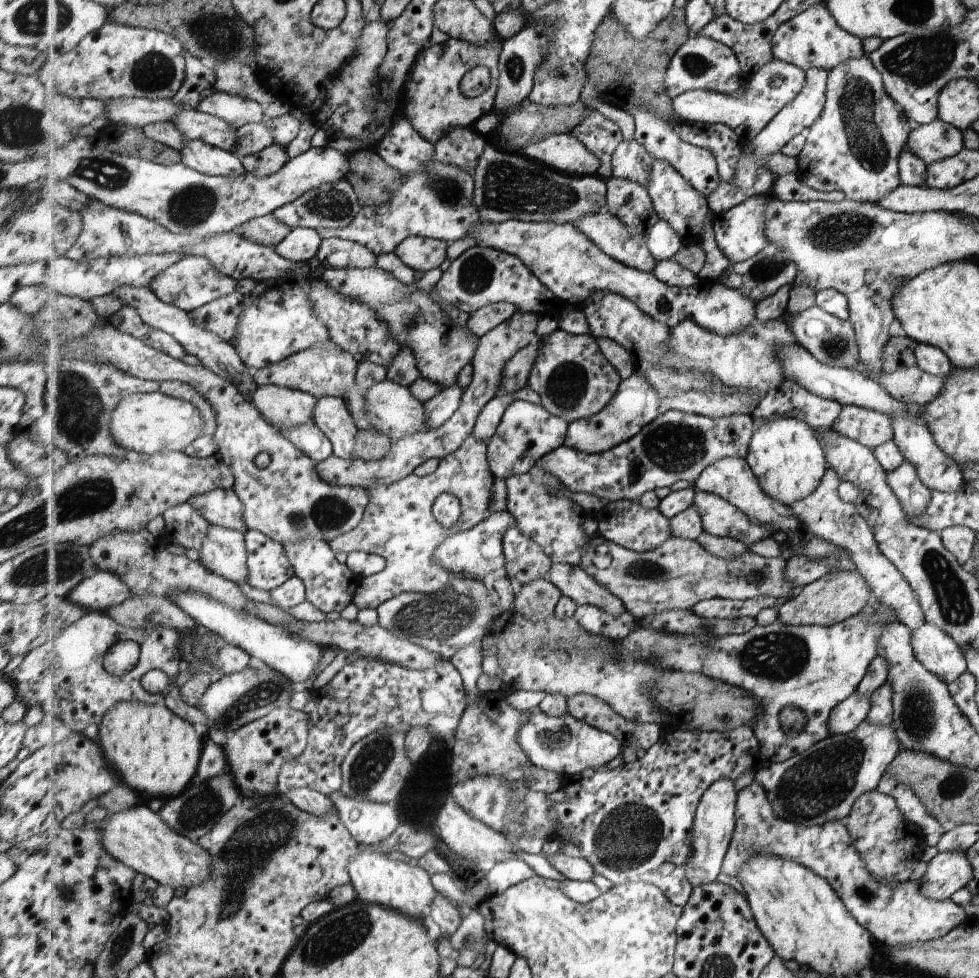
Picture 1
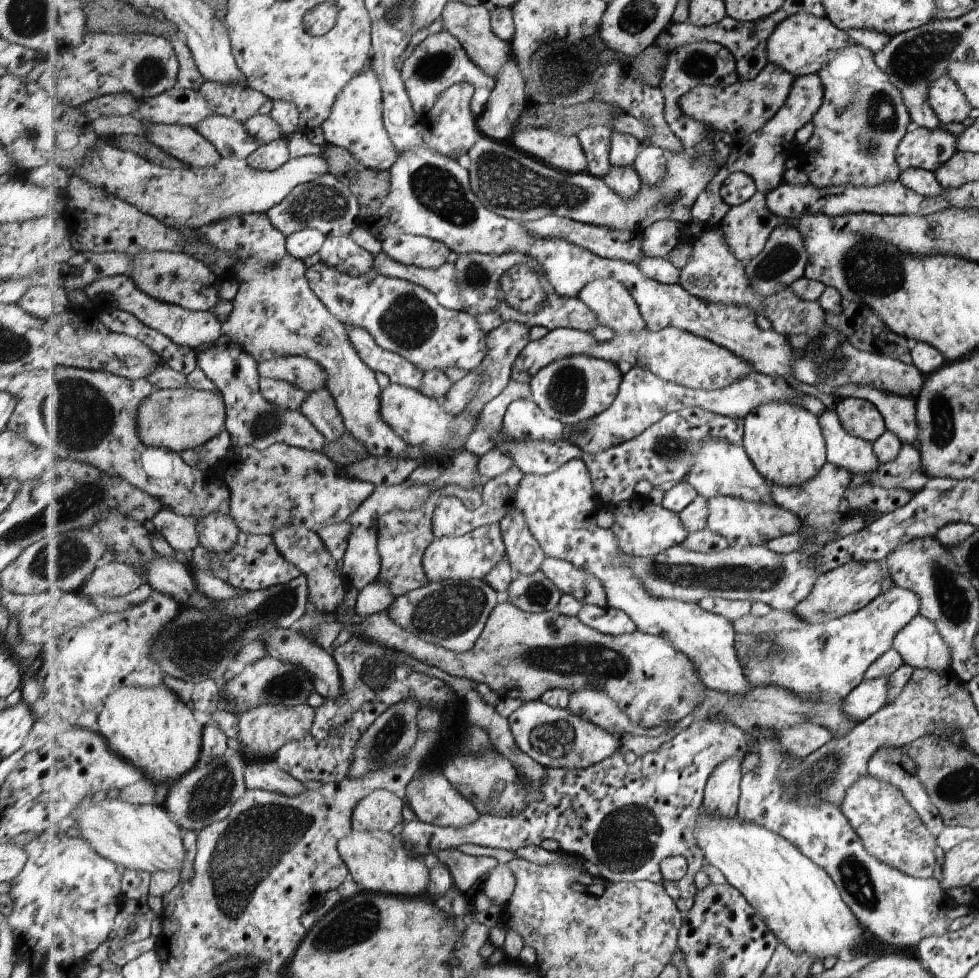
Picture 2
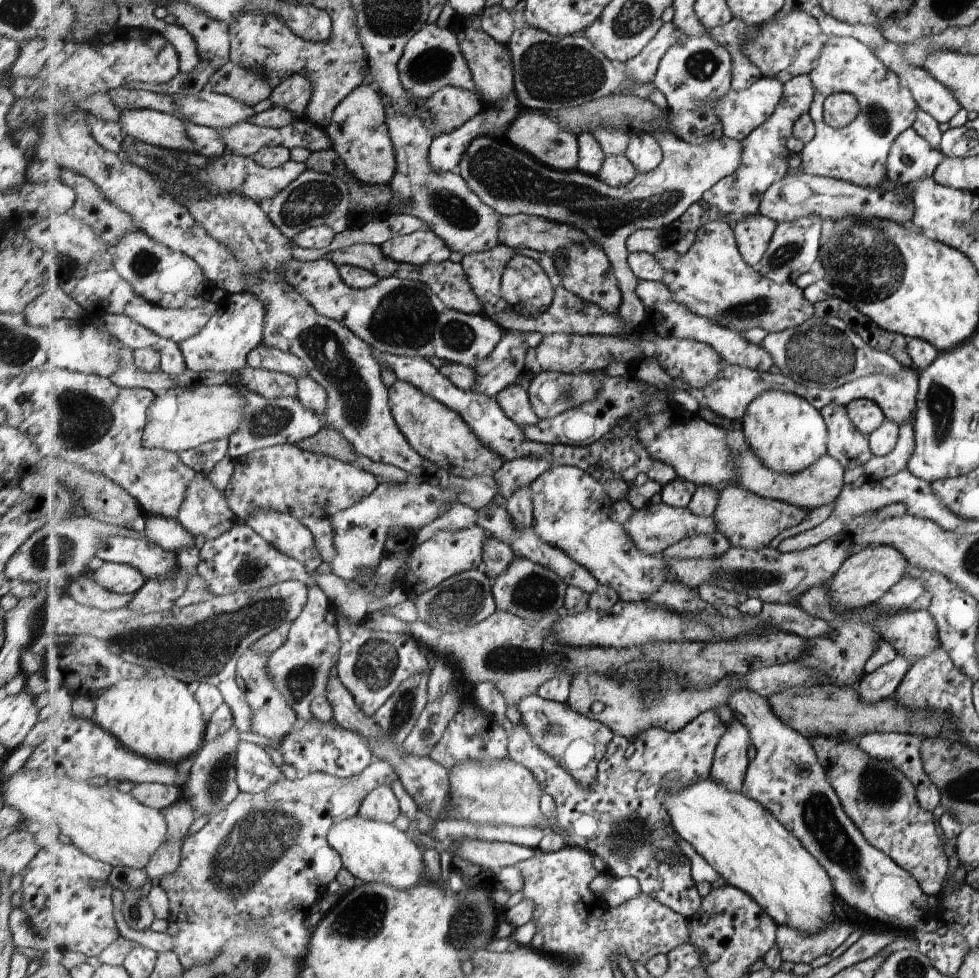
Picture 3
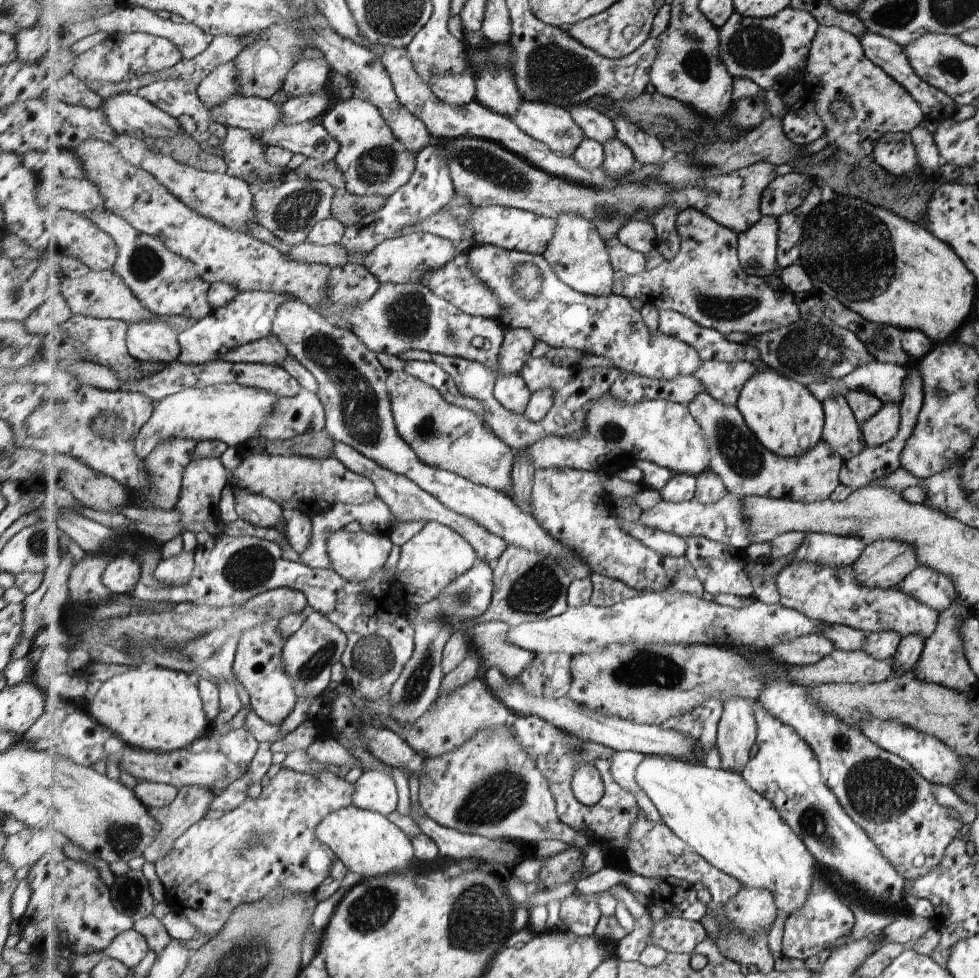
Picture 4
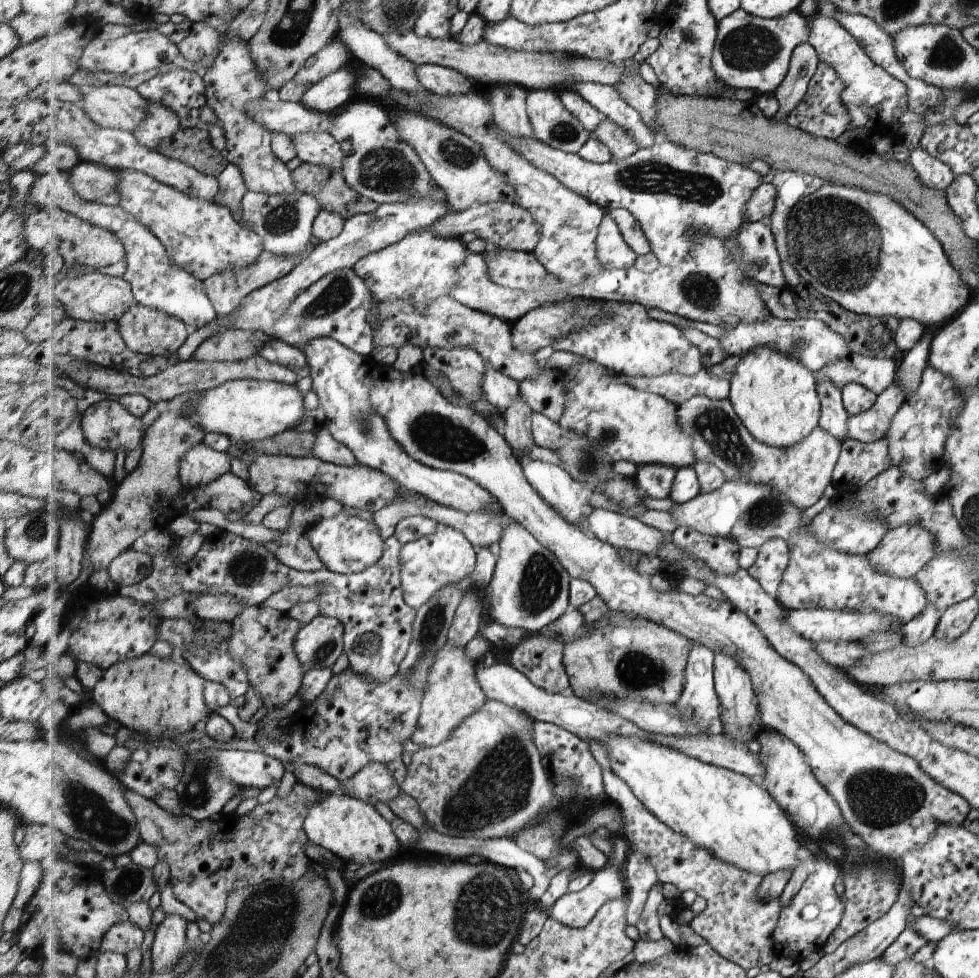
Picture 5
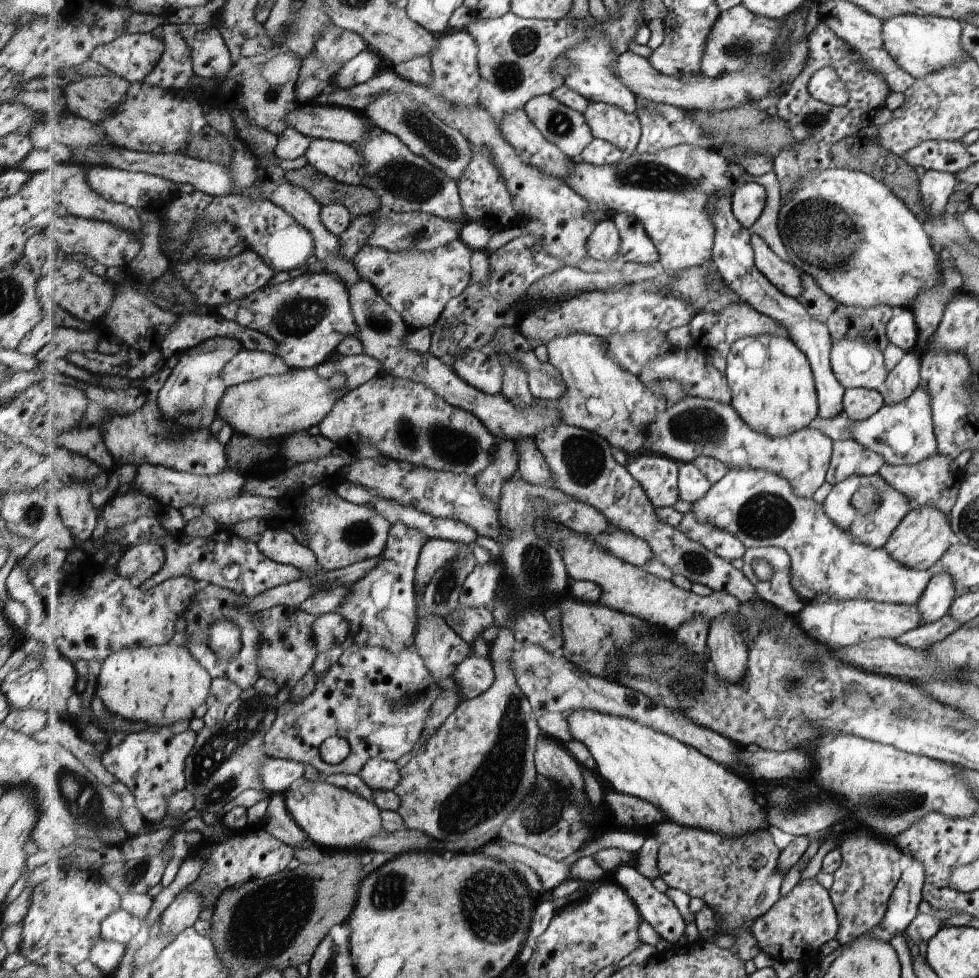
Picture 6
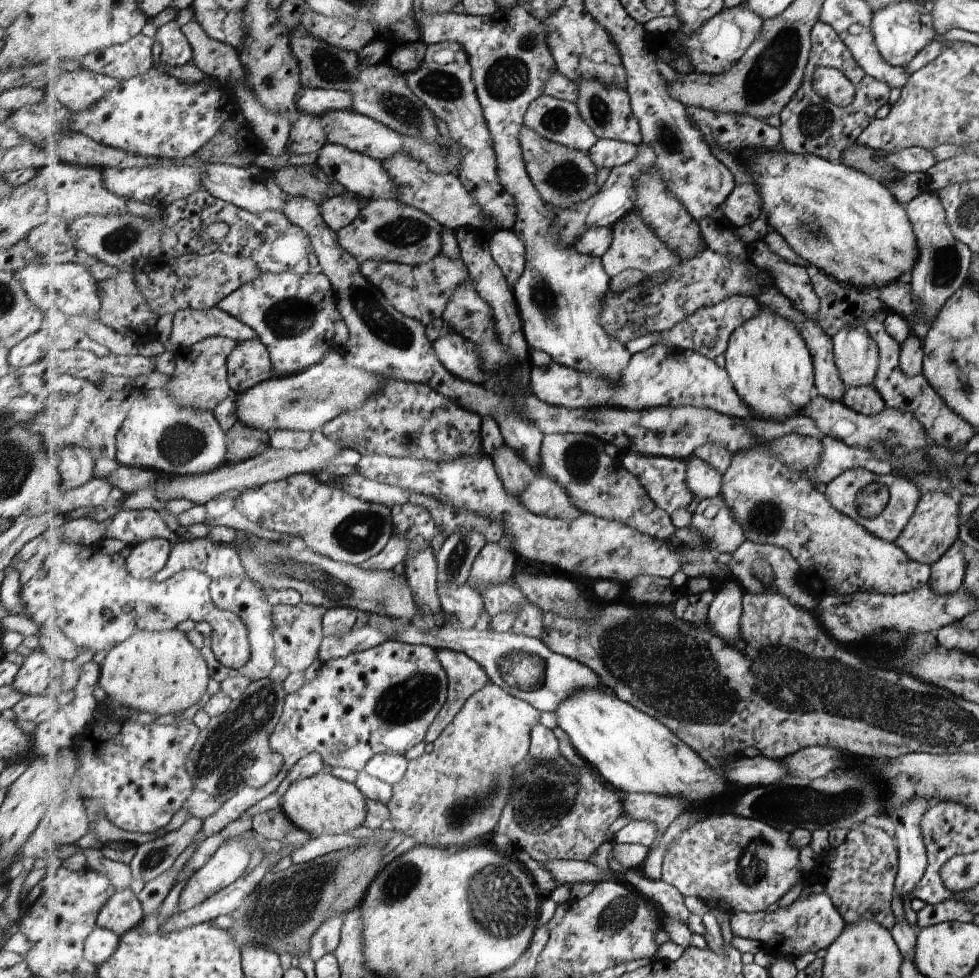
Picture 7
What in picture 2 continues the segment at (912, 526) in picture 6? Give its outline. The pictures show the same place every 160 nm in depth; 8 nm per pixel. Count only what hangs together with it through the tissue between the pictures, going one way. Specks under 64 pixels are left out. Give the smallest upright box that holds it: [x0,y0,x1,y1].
[793,561,887,624]

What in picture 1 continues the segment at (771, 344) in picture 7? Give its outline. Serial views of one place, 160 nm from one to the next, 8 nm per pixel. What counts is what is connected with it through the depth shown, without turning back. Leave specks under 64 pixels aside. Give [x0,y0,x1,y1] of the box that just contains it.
[747,416,829,506]

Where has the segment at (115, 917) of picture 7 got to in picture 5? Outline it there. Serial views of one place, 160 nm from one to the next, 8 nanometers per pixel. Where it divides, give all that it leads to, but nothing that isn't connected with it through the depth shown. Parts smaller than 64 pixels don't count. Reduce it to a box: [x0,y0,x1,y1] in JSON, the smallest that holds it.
[100,918,145,954]

